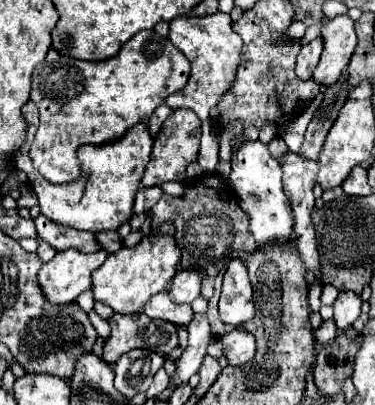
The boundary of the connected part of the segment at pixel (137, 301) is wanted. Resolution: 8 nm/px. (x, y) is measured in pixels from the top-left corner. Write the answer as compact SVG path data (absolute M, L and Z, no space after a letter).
M144 237L140 245L120 249L120 253L108 255L108 259L92 273L94 299L108 305L112 311L122 315L138 313L152 295L160 293L172 279L180 263L180 251L172 237Z

